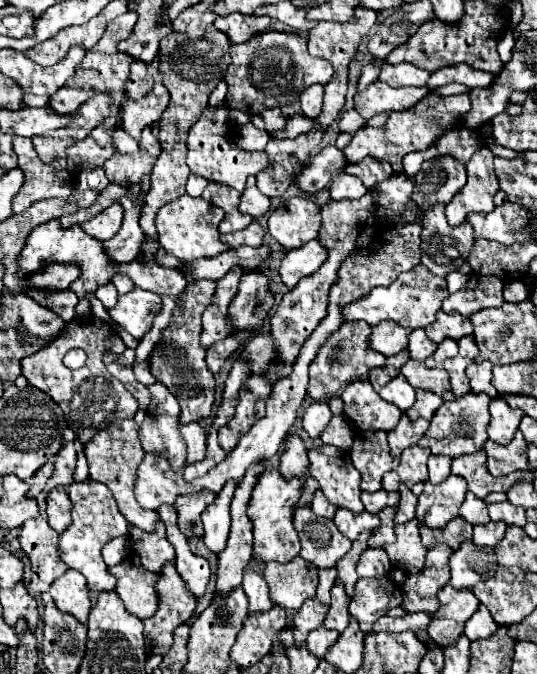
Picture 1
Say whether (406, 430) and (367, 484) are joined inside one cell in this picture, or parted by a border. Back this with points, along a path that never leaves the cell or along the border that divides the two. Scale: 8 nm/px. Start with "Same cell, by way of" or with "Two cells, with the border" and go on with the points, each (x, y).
Two cells, with the border (387, 434), (388, 448), (390, 448), (391, 455), (393, 457), (400, 458)

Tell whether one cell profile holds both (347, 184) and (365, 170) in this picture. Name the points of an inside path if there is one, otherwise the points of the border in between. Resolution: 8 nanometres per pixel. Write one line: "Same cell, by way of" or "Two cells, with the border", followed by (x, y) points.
Two cells, with the border (343, 171), (358, 177), (363, 181), (363, 185), (370, 190)

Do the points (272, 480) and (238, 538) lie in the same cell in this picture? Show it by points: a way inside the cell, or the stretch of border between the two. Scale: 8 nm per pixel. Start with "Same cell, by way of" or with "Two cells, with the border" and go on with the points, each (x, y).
Two cells, with the border (252, 557), (254, 537), (251, 520), (247, 517), (247, 509), (256, 480), (264, 472)

